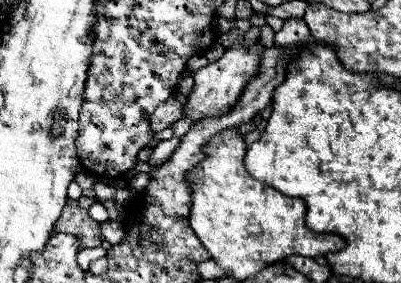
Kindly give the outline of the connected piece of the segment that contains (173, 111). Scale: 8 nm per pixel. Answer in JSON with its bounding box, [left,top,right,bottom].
[152,92,186,132]

